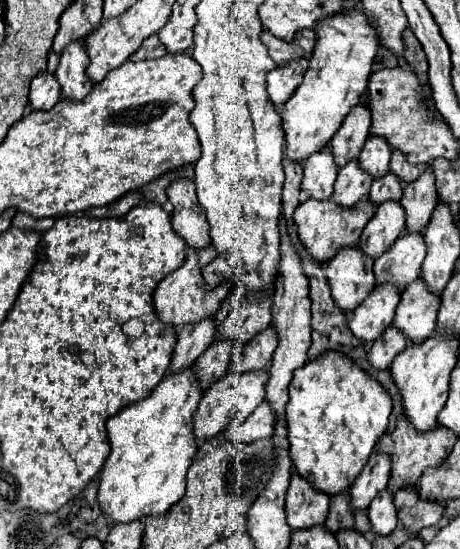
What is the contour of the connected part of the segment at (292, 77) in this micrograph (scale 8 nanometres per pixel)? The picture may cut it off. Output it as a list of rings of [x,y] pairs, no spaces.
[[[300,58],[300,60],[292,60],[290,64],[278,66],[268,74],[266,92],[274,106],[280,106],[294,96],[296,88],[302,84],[306,68],[308,68],[308,60]]]

